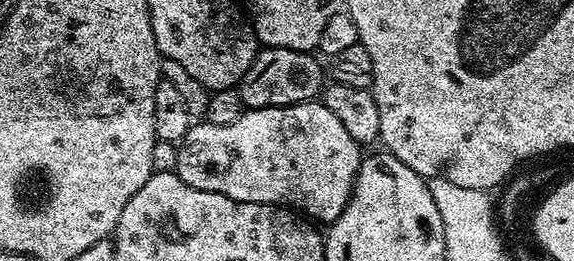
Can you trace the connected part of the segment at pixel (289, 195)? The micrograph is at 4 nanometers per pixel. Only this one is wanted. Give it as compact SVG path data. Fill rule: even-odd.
M324 102L288 104L282 108L250 108L242 112L239 118L235 118L235 122L227 122L225 126L193 122L190 123L187 134L179 141L176 147L177 166L175 171L179 178L183 178L183 182L187 182L187 186L195 186L195 190L207 190L215 194L223 194L227 198L238 200L239 202L288 206L290 209L304 214L310 221L318 222L317 220L322 220L322 225L325 226L332 224L333 221L341 217L347 202L353 197L353 183L363 159L362 145L357 144L355 138L351 138L351 134L347 134L347 129L335 119L335 114L331 114L331 110L327 110Z

